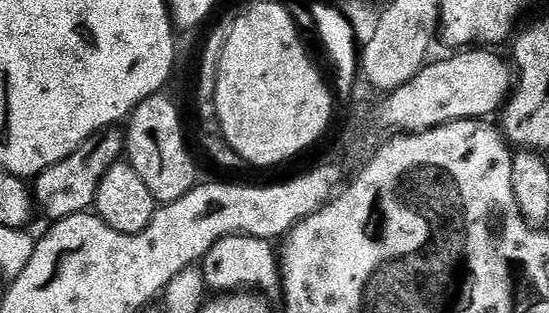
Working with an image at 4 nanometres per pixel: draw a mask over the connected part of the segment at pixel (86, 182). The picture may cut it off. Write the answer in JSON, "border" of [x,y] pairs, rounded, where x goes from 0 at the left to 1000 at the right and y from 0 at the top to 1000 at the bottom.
{"border":[[[213,419],[193,422],[171,476],[157,473],[146,495],[117,502],[115,511],[84,530],[66,556],[67,581],[62,588],[58,581],[56,613],[73,677],[77,668],[89,700],[109,700],[128,693],[131,681],[153,681],[175,645],[177,588],[184,575],[186,553],[219,505],[213,498],[222,498],[228,470],[226,435],[219,422],[206,422]]]}

